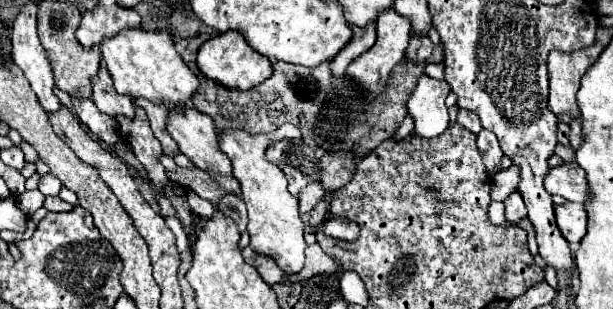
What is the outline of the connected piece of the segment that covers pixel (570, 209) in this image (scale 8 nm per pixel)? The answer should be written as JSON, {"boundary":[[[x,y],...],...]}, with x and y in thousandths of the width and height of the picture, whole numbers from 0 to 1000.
{"boundary":[[[920,654],[917,667],[904,673],[904,699],[907,699],[907,725],[910,725],[910,744],[917,751],[917,764],[930,790],[943,790],[949,777],[949,764],[956,757],[956,718],[959,718],[953,660]]]}

